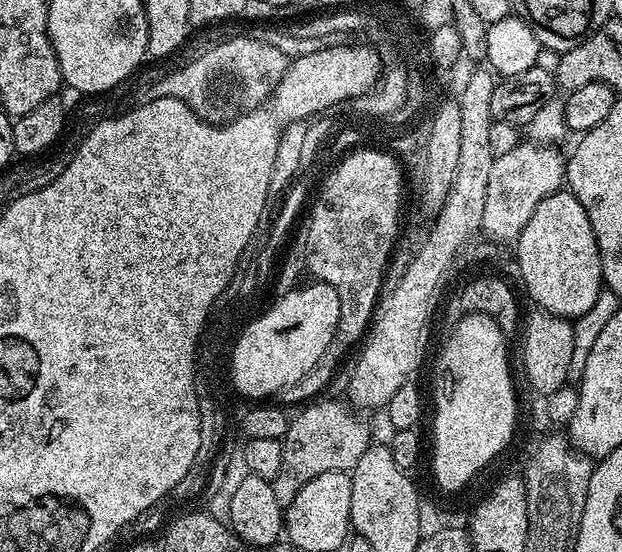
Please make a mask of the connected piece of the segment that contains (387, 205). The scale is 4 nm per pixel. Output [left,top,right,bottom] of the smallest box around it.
[279,147,404,404]

